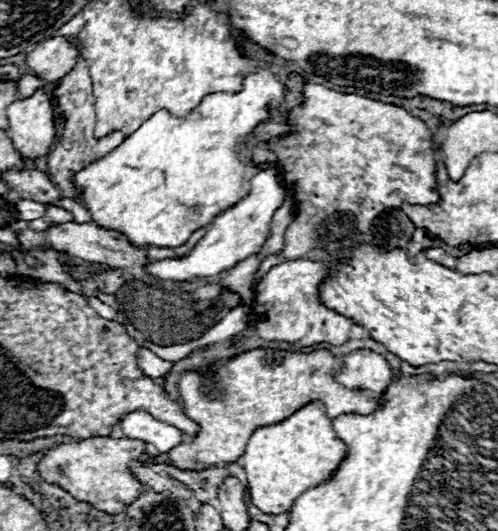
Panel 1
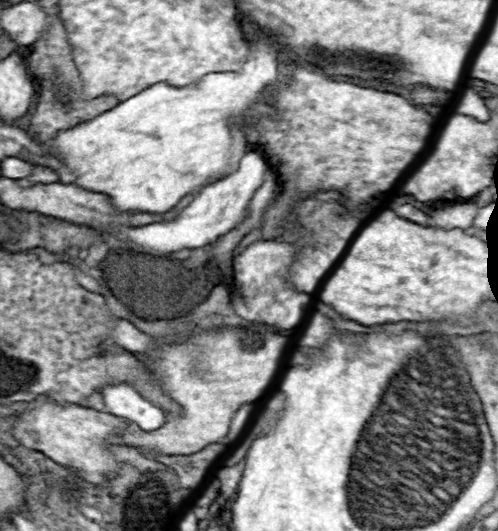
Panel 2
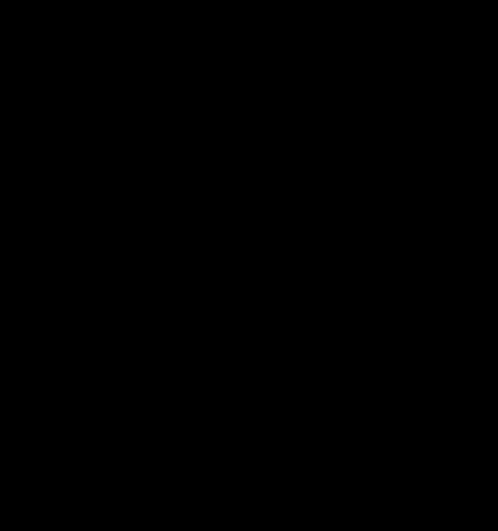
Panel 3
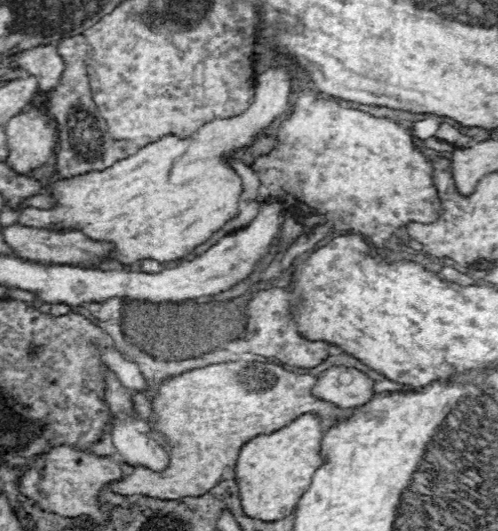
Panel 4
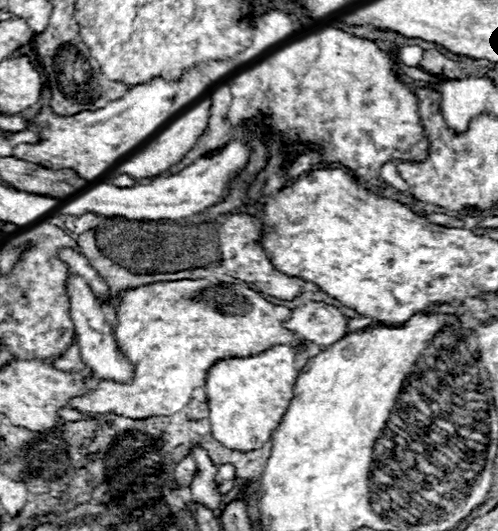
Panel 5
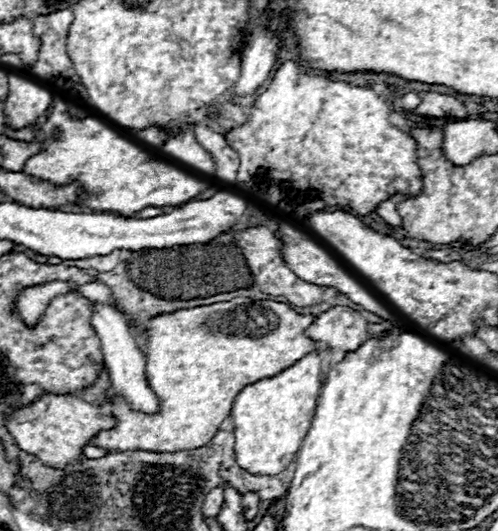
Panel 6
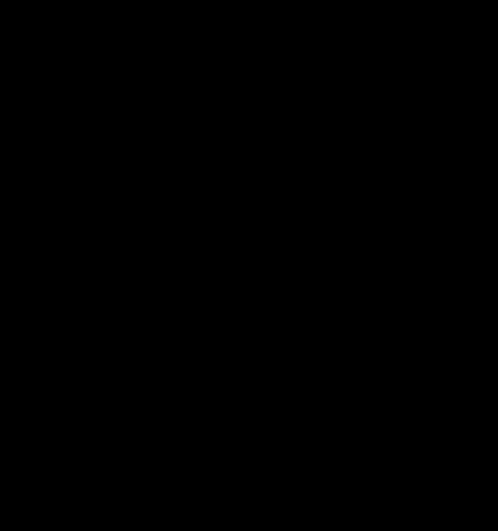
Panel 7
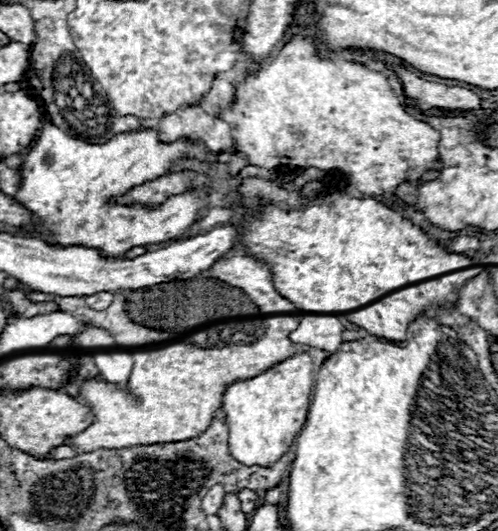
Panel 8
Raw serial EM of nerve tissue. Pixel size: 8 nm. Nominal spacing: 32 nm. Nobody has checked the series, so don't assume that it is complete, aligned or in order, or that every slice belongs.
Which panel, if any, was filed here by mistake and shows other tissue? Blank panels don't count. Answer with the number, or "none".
none

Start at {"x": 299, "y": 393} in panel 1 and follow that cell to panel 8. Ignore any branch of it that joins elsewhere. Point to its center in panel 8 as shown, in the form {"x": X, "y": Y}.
{"x": 183, "y": 360}

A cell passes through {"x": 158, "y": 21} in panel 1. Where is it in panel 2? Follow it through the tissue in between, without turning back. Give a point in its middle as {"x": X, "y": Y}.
{"x": 131, "y": 34}

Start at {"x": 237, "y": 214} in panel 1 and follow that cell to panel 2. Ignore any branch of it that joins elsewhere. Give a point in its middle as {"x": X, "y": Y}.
{"x": 220, "y": 207}

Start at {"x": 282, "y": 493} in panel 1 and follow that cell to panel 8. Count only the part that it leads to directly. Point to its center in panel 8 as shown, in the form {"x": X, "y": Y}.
{"x": 264, "y": 417}

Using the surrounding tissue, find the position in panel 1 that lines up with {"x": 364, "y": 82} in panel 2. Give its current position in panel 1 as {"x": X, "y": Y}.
{"x": 369, "y": 92}

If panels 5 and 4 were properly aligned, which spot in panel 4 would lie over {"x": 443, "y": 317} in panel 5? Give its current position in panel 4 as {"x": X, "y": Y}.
{"x": 463, "y": 381}

